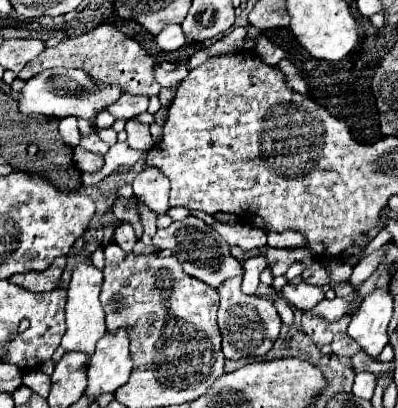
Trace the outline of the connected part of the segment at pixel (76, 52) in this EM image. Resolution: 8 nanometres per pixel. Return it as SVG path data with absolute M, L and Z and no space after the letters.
M101 24L91 32L85 32L83 36L65 40L53 48L45 48L33 62L29 62L19 74L17 78L21 80L29 80L37 74L41 74L41 70L49 70L49 68L57 68L57 66L65 66L65 68L81 68L85 70L89 76L97 78L97 82L117 82L117 86L121 86L125 92L129 94L143 94L143 96L157 96L161 86L155 80L155 62L149 56L147 50L143 50L139 46L137 40L125 36L121 30L117 30L113 24Z

